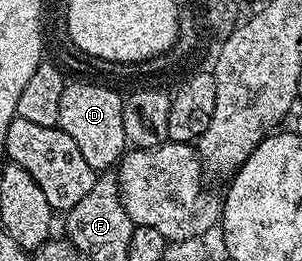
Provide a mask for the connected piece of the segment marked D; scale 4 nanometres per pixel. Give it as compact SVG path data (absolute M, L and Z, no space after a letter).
M80 80L77 84L65 83L62 90L62 103L58 105L58 126L70 134L70 138L74 138L82 158L86 158L88 165L97 174L119 165L120 157L126 151L128 139L126 126L122 126L123 105L124 96L104 84L87 84Z

